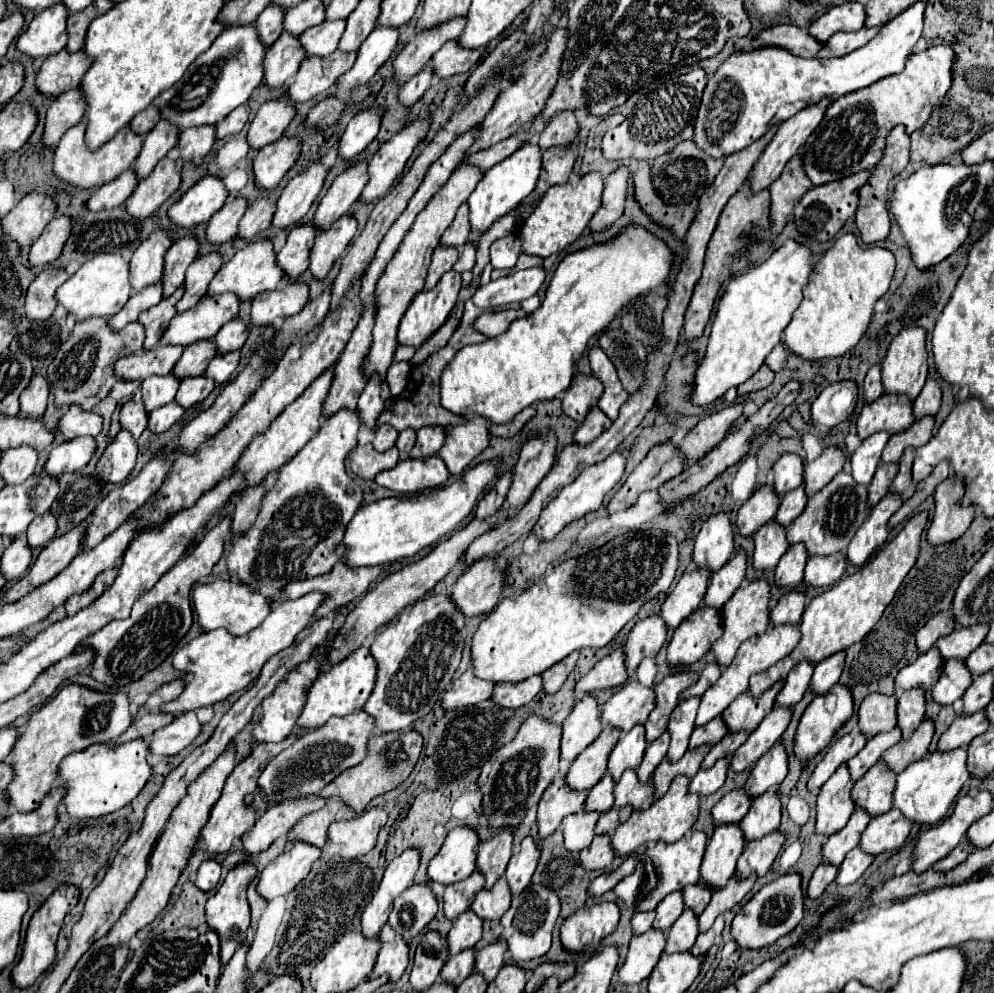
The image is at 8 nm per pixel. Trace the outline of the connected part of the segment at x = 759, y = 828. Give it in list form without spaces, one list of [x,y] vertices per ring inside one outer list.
[[[765,793],[753,799],[749,813],[741,819],[741,829],[745,833],[745,839],[761,839],[775,831],[781,821],[781,799],[779,793]]]

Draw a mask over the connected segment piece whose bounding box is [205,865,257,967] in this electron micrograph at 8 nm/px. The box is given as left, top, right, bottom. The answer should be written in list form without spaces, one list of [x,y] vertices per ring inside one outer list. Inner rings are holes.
[[[239,865],[239,867],[235,867],[233,871],[227,873],[227,877],[225,877],[223,885],[217,889],[217,893],[213,897],[209,897],[209,901],[207,901],[205,919],[207,919],[207,925],[211,929],[215,929],[219,939],[221,939],[221,965],[223,967],[225,967],[225,963],[229,963],[229,959],[233,957],[237,947],[247,939],[251,913],[249,913],[249,903],[247,903],[245,891],[247,891],[249,881],[255,877],[255,873],[257,871],[255,871],[253,865]]]

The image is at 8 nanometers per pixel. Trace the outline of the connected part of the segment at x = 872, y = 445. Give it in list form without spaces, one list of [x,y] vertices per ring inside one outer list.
[[[877,431],[877,435],[871,435],[869,439],[865,439],[859,449],[853,453],[851,457],[851,469],[853,469],[853,477],[857,483],[861,485],[869,485],[875,469],[879,465],[881,459],[881,451],[887,445],[891,435],[885,435],[885,431]]]

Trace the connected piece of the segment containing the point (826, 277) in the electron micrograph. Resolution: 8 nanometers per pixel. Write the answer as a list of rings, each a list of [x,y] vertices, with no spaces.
[[[841,235],[815,263],[803,301],[783,331],[781,343],[805,361],[839,357],[857,345],[873,317],[873,305],[889,289],[895,257],[881,247],[861,245],[855,235]]]

